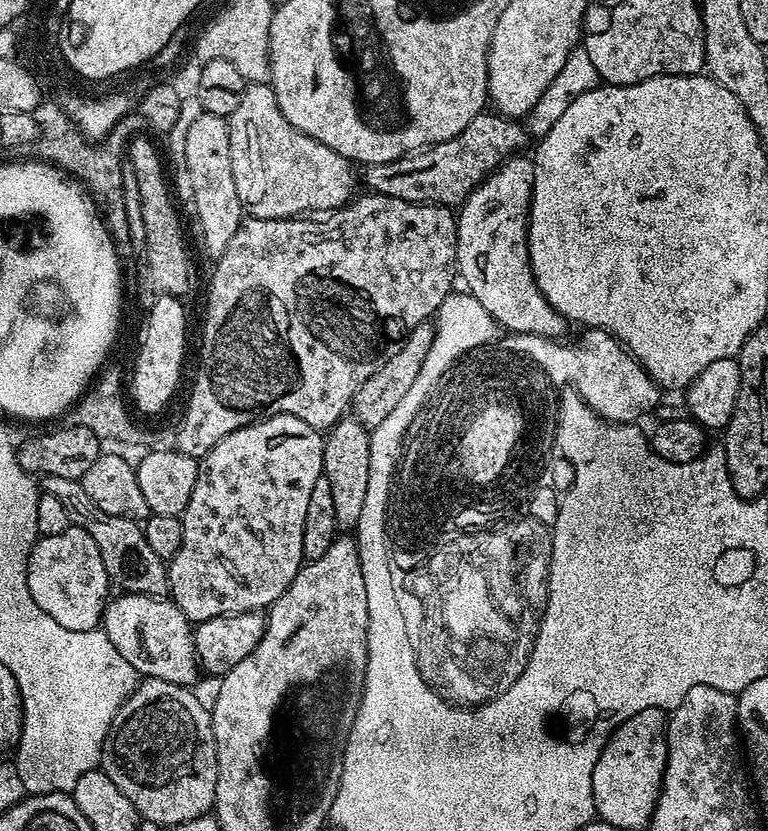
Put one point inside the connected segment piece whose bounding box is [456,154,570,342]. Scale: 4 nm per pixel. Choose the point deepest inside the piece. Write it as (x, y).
(492, 223)

